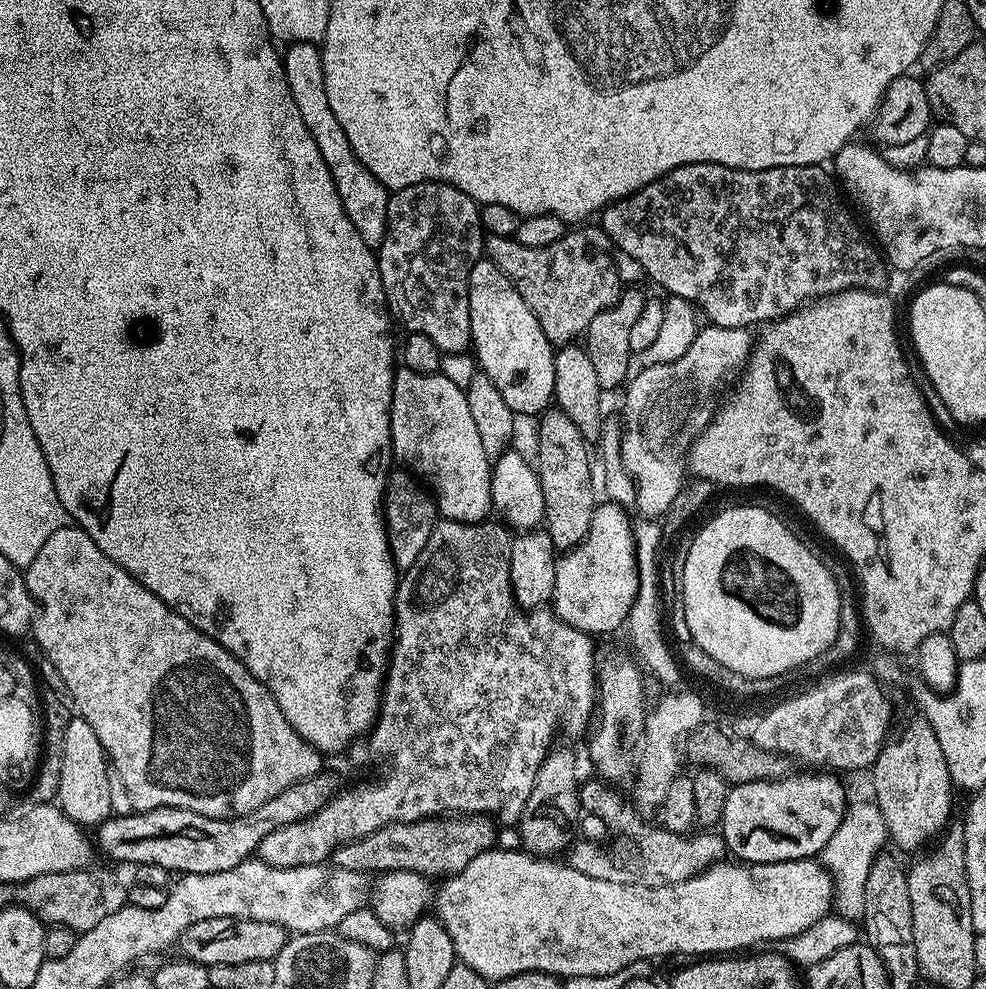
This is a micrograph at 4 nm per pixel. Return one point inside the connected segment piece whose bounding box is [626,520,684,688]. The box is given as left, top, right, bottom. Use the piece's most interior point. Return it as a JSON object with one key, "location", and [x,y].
{"location":[644,624]}

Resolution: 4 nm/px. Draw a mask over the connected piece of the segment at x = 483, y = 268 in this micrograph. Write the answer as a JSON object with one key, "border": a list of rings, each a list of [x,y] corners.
{"border":[[[482,258],[470,270],[468,301],[472,331],[470,348],[479,371],[498,386],[506,406],[510,406],[517,417],[535,417],[543,413],[554,400],[554,345],[542,334],[538,318],[534,318],[514,282],[510,282],[493,260]]]}

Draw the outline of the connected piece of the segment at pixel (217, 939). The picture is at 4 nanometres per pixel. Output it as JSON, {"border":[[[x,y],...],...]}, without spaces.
{"border":[[[206,918],[182,933],[178,948],[184,951],[181,952],[183,959],[209,966],[230,962],[262,962],[275,960],[289,939],[290,933],[274,922],[254,922],[246,918]]]}

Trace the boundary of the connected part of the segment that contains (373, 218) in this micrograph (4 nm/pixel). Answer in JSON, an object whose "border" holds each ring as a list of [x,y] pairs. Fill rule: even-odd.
{"border":[[[292,42],[285,48],[288,49],[283,49],[282,59],[286,86],[290,86],[290,98],[294,98],[294,106],[298,106],[298,114],[302,114],[302,122],[306,122],[306,130],[310,130],[310,138],[314,138],[314,142],[318,145],[318,151],[322,153],[322,162],[326,162],[326,170],[330,170],[330,178],[334,178],[338,198],[342,198],[342,206],[346,210],[346,218],[354,222],[354,230],[362,234],[362,242],[366,242],[368,248],[379,249],[388,225],[389,189],[384,188],[382,182],[378,182],[378,178],[374,178],[374,174],[370,174],[370,170],[366,170],[366,166],[362,166],[362,162],[357,160],[350,146],[350,138],[346,138],[346,130],[342,130],[338,118],[334,118],[334,110],[330,110],[330,102],[326,98],[326,78],[322,74],[320,48],[310,42]]]}

